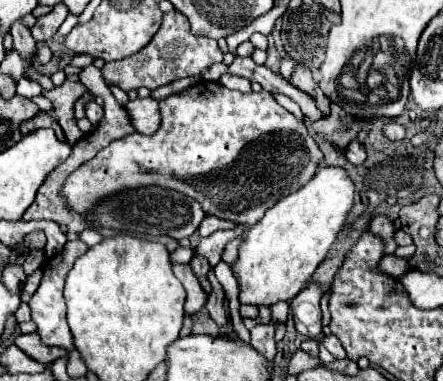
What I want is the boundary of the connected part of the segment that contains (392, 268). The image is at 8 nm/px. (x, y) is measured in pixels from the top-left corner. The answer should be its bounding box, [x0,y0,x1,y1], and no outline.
[378,254,411,279]

